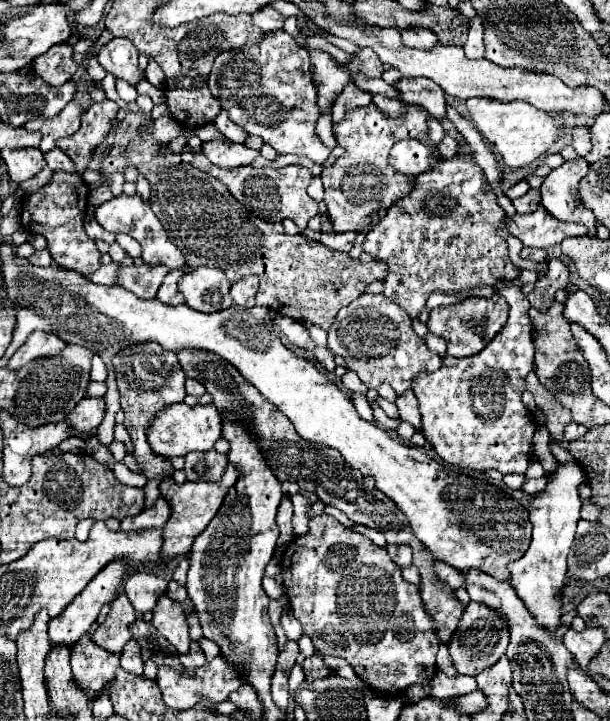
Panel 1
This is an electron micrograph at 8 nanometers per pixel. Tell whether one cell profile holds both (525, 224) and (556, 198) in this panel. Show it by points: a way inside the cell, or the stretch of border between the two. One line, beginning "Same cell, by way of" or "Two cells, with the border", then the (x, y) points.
Two cells, with the border (539, 204), (542, 204), (544, 209), (547, 209), (548, 213), (556, 217), (557, 220), (581, 223), (587, 227)

